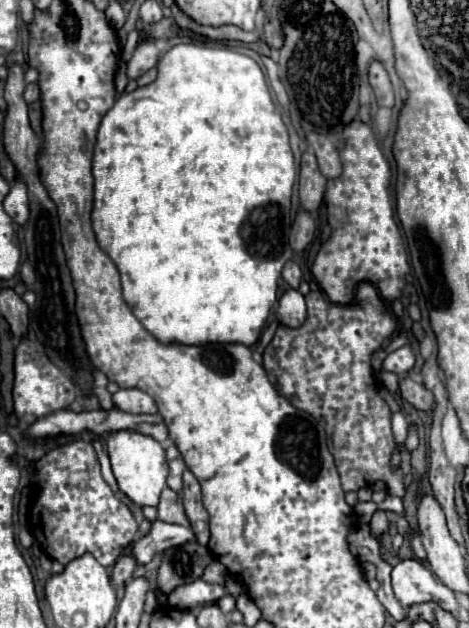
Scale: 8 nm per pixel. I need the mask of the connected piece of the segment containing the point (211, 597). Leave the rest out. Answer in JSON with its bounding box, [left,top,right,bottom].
[167,580,229,610]

